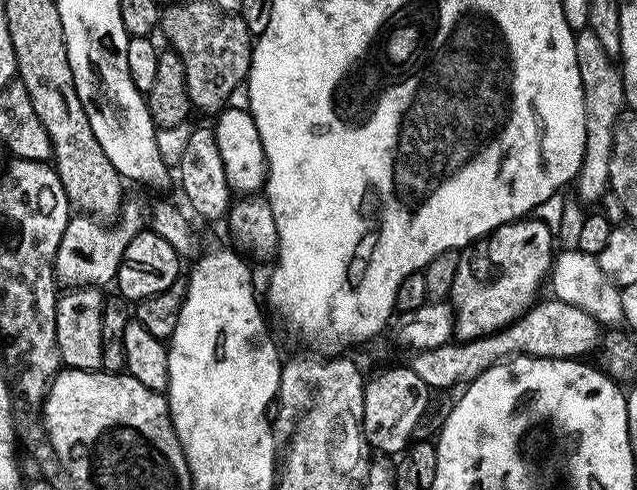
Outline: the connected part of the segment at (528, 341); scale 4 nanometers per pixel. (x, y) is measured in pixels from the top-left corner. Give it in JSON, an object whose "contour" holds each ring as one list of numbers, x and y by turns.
{"contour":[[556,298,536,301,518,318,483,337,474,338,469,342,450,342,428,350,416,350,410,355,409,365,432,391,447,390,457,384,465,386,472,382,491,366,506,361,514,356,547,359,578,359,591,351,596,351,601,342,601,324,595,318,583,312,576,305,566,304]]}

